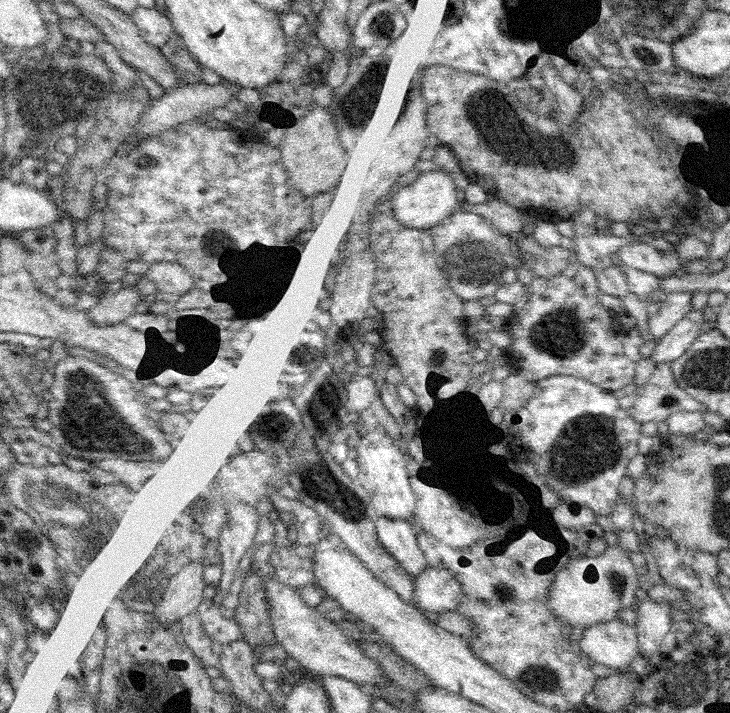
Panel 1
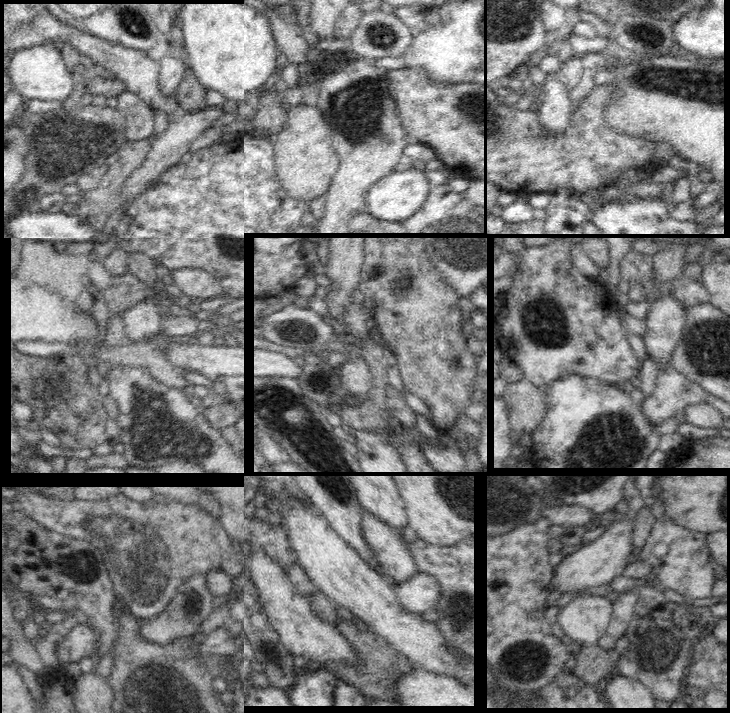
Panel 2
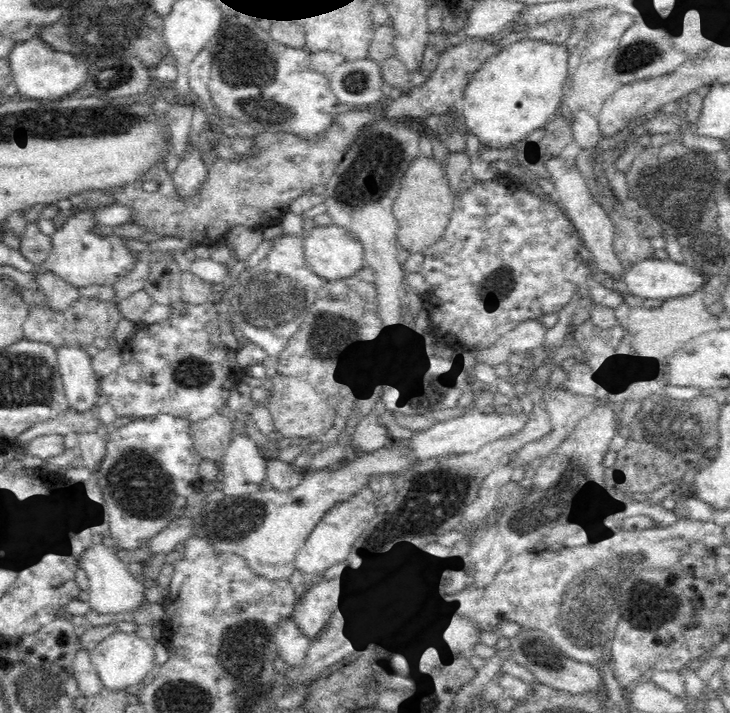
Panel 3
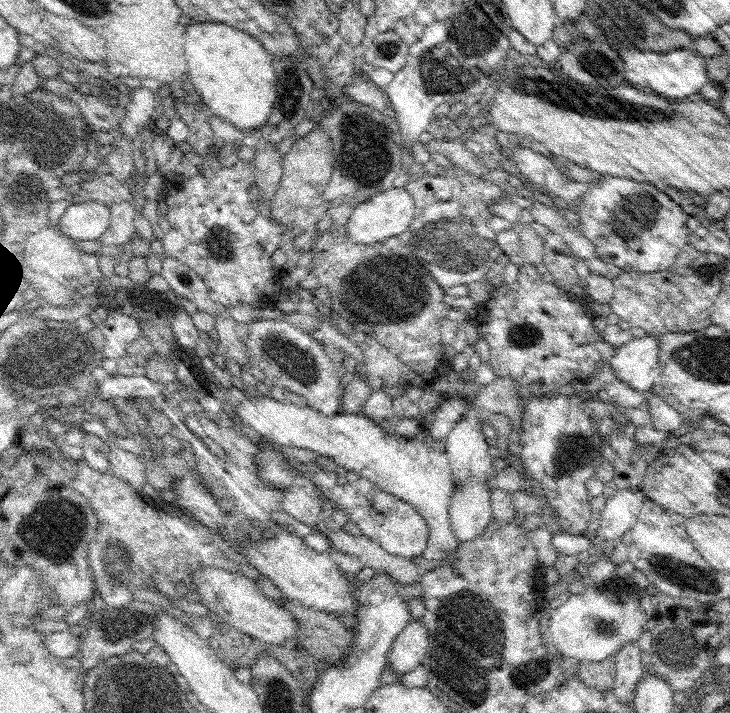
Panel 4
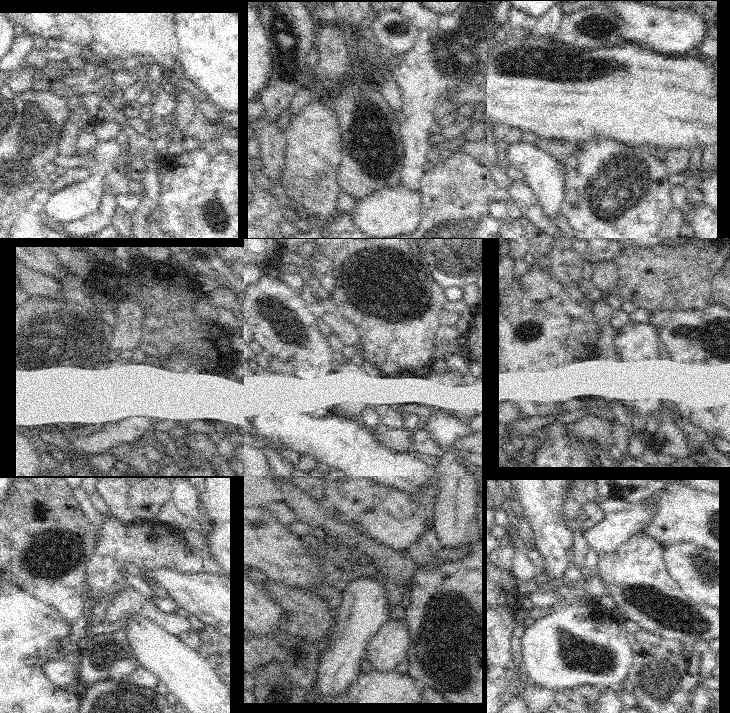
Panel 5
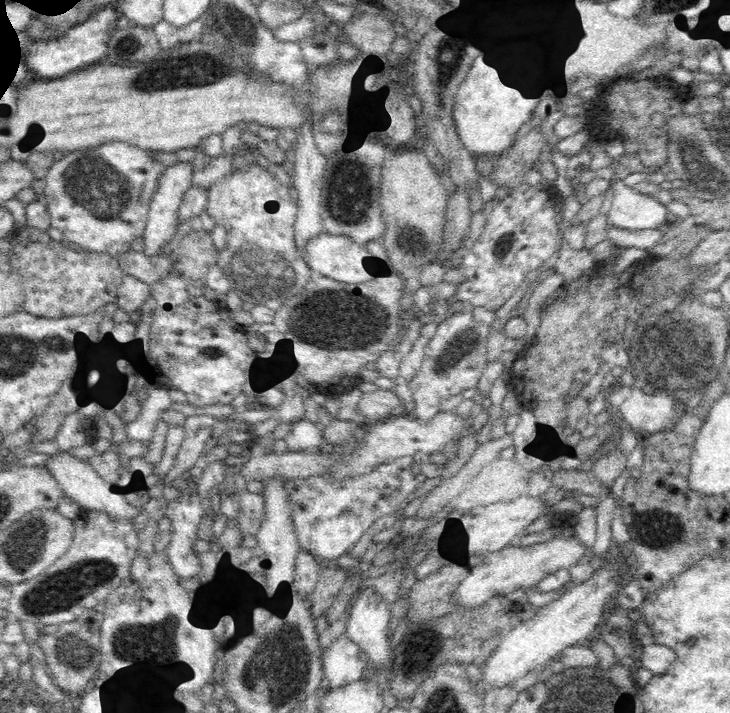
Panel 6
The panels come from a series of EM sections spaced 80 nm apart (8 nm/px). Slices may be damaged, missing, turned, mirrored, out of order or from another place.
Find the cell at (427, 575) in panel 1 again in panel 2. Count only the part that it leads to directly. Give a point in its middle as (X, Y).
(418, 595)

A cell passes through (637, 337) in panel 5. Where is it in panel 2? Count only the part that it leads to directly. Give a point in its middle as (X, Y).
(665, 321)

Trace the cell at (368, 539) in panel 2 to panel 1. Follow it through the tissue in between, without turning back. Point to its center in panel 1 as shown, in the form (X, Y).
(399, 539)

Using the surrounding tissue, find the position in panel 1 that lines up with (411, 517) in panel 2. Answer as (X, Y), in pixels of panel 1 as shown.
(419, 517)

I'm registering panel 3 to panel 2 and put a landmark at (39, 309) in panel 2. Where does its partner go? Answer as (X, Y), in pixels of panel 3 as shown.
(676, 360)

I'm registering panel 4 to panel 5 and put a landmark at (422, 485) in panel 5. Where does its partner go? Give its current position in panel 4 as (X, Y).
(433, 491)

